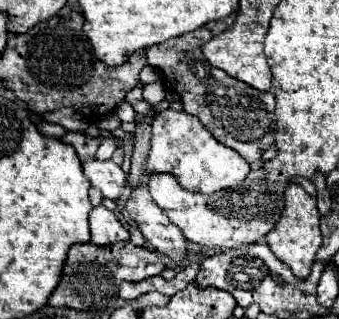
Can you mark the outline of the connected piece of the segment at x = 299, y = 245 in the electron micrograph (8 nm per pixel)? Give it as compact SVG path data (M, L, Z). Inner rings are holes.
M288 183L284 191L284 209L274 225L274 229L264 237L264 241L270 245L272 253L284 261L292 273L300 279L306 279L310 275L310 269L314 265L314 255L322 245L322 233L320 233L320 213L316 207L316 199L310 197L298 183Z

